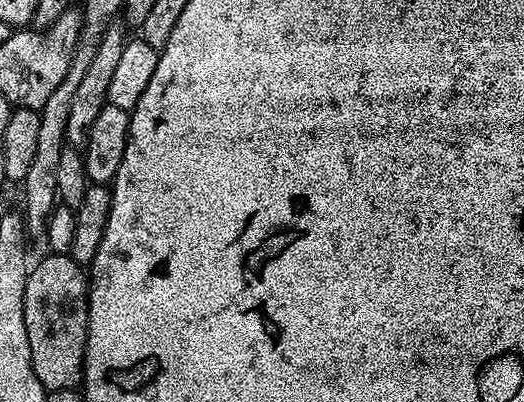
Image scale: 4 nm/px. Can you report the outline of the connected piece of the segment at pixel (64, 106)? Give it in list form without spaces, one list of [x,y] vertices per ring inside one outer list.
[[[58,82],[54,86],[54,94],[46,98],[46,106],[38,109],[40,114],[40,125],[38,126],[38,147],[31,162],[30,170],[22,181],[24,188],[24,230],[29,237],[43,237],[48,230],[48,219],[52,217],[53,208],[57,207],[57,165],[58,158],[66,145],[64,135],[66,134],[66,118],[70,118],[70,98],[74,98],[72,84]]]

